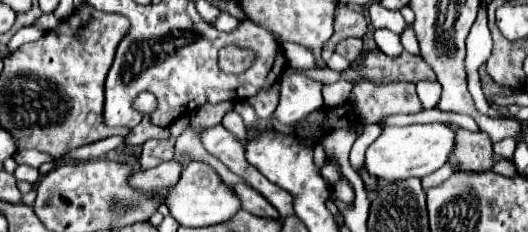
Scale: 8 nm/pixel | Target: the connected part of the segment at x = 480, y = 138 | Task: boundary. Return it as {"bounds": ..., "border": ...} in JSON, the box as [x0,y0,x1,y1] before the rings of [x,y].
{"bounds":[448,128,494,172],"border":[[[456,128],[454,150],[448,158],[456,172],[490,172],[494,166],[492,140],[486,132]]]}

